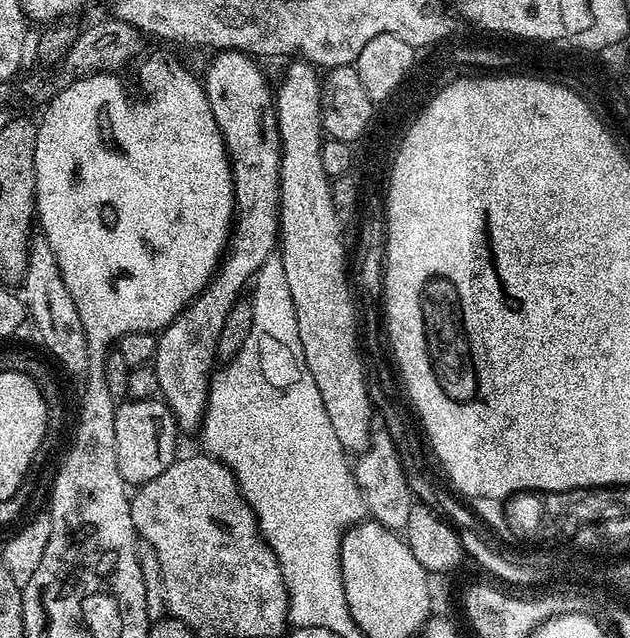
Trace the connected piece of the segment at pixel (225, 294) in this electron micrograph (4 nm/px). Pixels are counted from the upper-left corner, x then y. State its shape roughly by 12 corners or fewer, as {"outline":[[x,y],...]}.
{"outline":[[258,60],[201,73],[235,219],[211,282],[158,334],[158,396],[207,410],[225,318],[279,235],[279,124]]}

